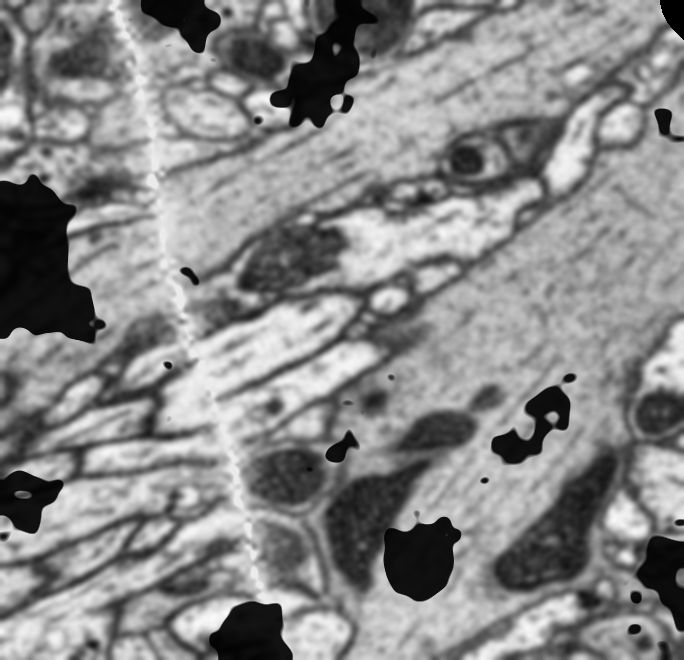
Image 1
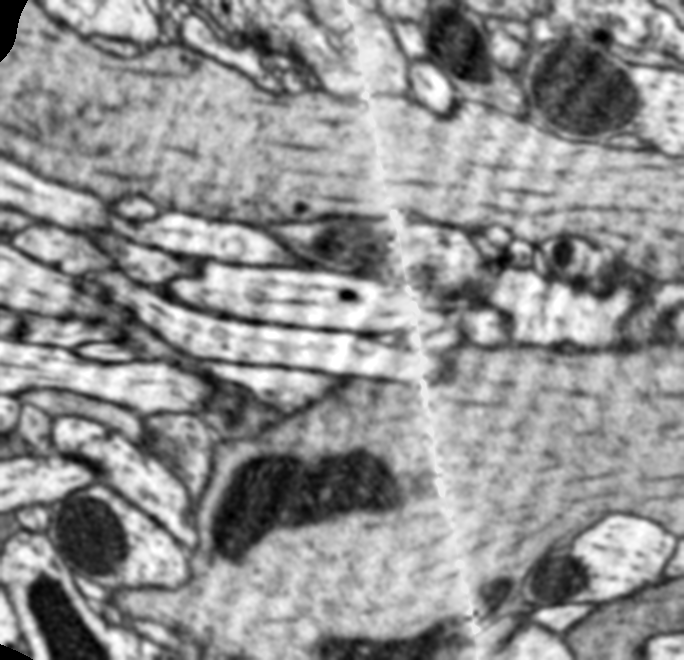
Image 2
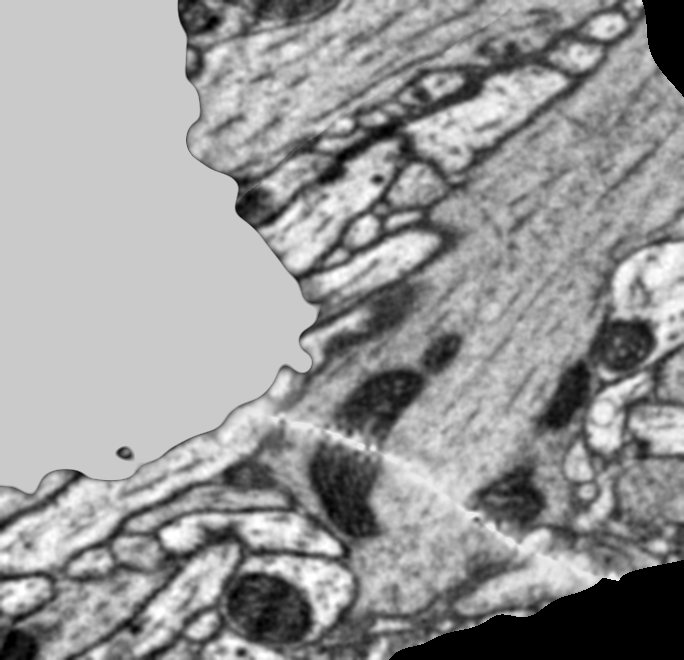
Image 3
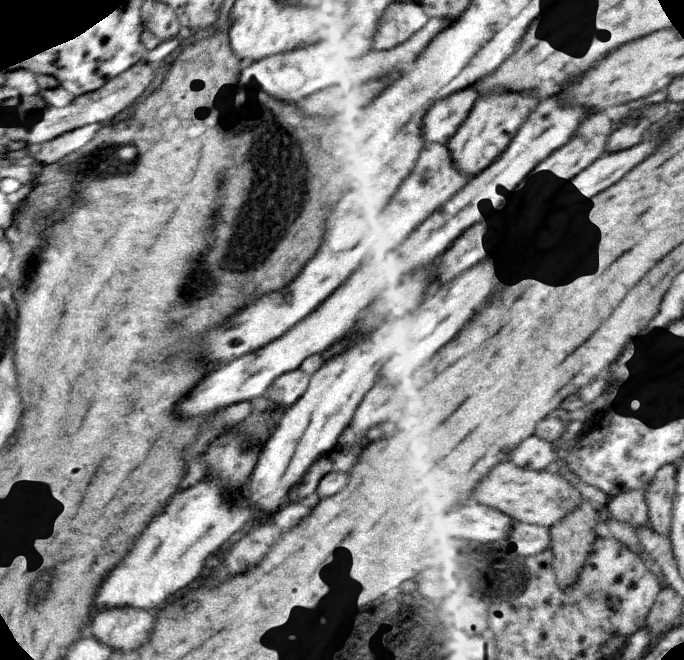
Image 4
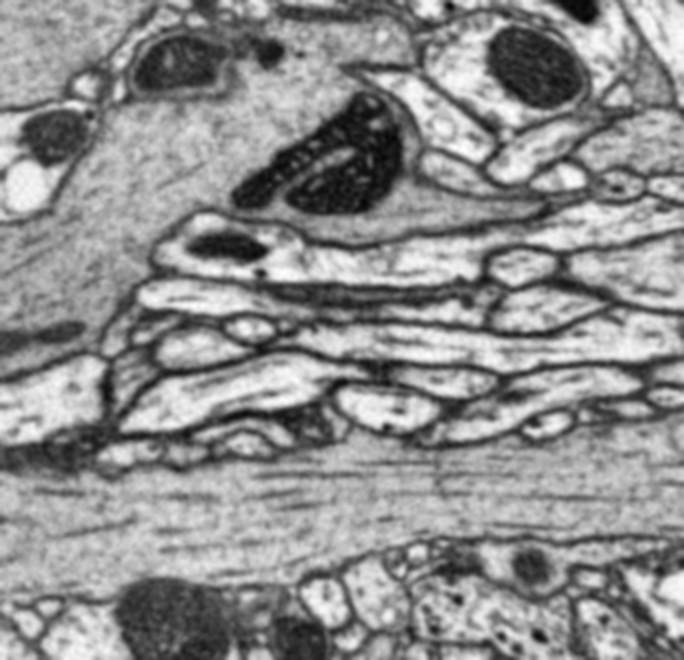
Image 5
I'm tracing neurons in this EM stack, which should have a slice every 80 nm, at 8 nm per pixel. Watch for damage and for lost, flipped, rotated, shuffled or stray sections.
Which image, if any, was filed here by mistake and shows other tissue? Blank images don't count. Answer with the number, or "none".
none

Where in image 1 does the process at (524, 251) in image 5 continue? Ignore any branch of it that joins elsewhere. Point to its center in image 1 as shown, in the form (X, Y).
(149, 534)

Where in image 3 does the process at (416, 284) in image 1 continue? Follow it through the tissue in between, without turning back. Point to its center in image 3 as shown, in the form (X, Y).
(419, 184)

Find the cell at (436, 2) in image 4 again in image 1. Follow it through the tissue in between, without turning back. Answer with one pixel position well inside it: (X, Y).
(179, 659)

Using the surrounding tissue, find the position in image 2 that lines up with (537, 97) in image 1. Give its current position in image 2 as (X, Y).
(652, 243)

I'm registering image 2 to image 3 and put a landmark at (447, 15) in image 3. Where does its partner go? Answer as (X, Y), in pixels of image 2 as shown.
(667, 209)

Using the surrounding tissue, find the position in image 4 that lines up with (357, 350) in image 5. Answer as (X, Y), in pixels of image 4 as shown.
(367, 330)

